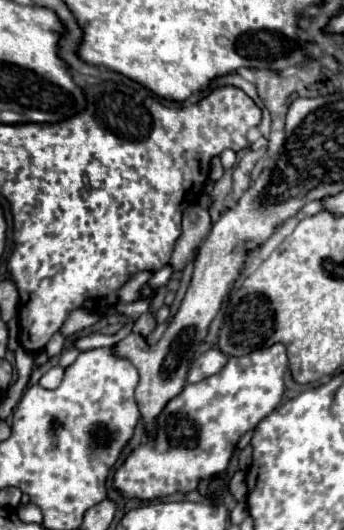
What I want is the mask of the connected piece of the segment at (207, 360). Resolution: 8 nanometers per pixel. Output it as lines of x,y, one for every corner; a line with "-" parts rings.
211,348
193,362
187,374
187,382
201,382
203,378
217,374
225,364
227,364
227,356
219,352
219,348

